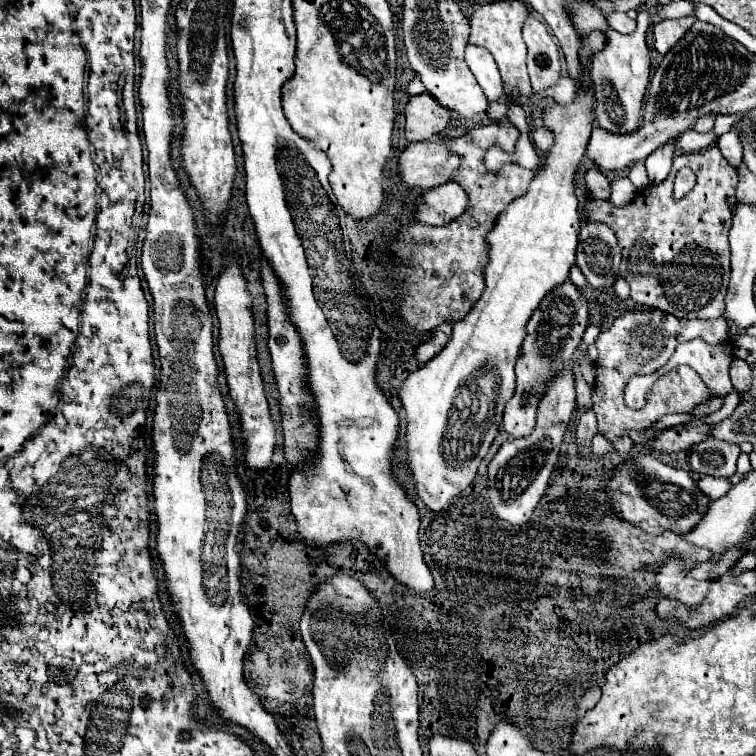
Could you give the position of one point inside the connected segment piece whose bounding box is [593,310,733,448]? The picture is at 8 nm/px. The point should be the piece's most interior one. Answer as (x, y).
(638, 342)

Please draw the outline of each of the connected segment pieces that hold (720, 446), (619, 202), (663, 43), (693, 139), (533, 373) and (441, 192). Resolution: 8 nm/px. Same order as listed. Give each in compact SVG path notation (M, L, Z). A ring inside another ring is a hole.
M709 438L699 442L693 452L691 452L691 468L699 472L701 476L733 476L737 468L737 458L739 458L739 446L737 444L725 444L725 440Z
M621 176L611 184L611 198L609 200L611 200L611 204L621 208L621 206L629 204L629 200L633 200L635 192L637 192L637 188L625 176Z
M695 16L679 18L679 20L661 20L653 26L653 40L655 50L661 54L667 54L683 36L685 32L695 24Z
M689 130L683 134L683 142L685 142L683 146L687 152L699 152L703 148L713 146L717 142L717 136L711 130L707 134L697 134L695 130Z
M569 280L557 286L553 292L549 292L549 296L545 296L545 300L541 300L539 308L533 312L527 324L523 352L515 364L517 388L513 398L507 402L503 414L503 428L509 432L511 438L521 438L533 432L541 396L545 394L549 382L571 364L571 358L587 328L587 320L589 320L589 304Z
M457 182L427 190L417 200L417 220L429 226L445 226L467 212L469 196Z

